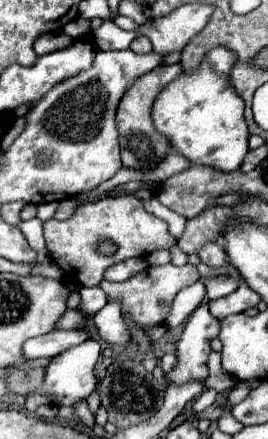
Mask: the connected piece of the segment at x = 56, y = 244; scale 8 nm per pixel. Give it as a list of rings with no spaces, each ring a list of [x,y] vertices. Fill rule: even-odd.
[[[134,193],[106,197],[98,203],[80,205],[66,221],[46,221],[44,239],[50,257],[58,263],[58,267],[62,267],[68,275],[74,275],[84,287],[98,285],[102,281],[104,271],[114,263],[120,263],[130,257],[144,257],[156,249],[168,249],[174,243],[174,237],[168,231],[168,223],[158,219],[156,215],[150,215]],[[104,239],[116,245],[114,255],[98,253],[98,243]]]

